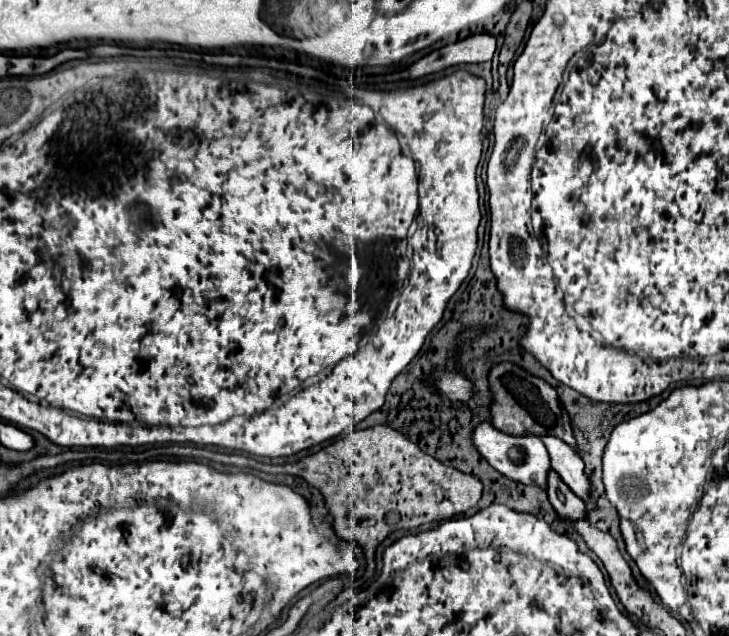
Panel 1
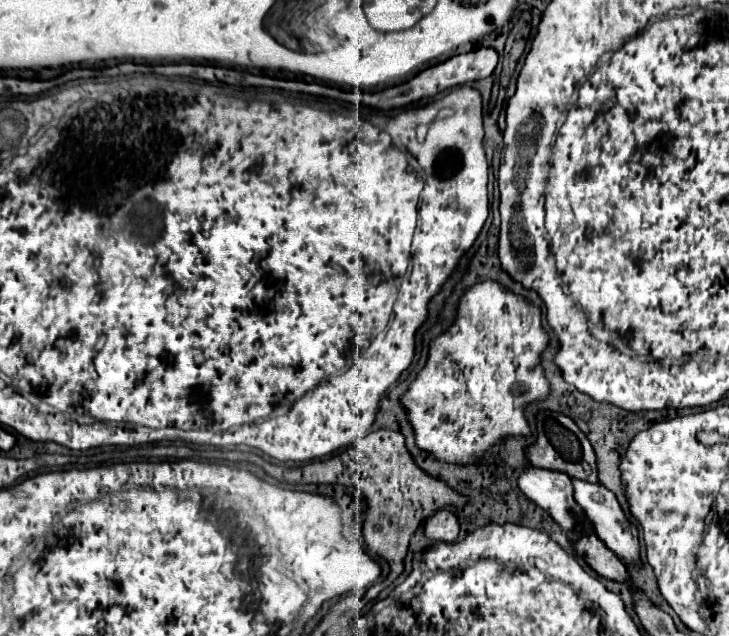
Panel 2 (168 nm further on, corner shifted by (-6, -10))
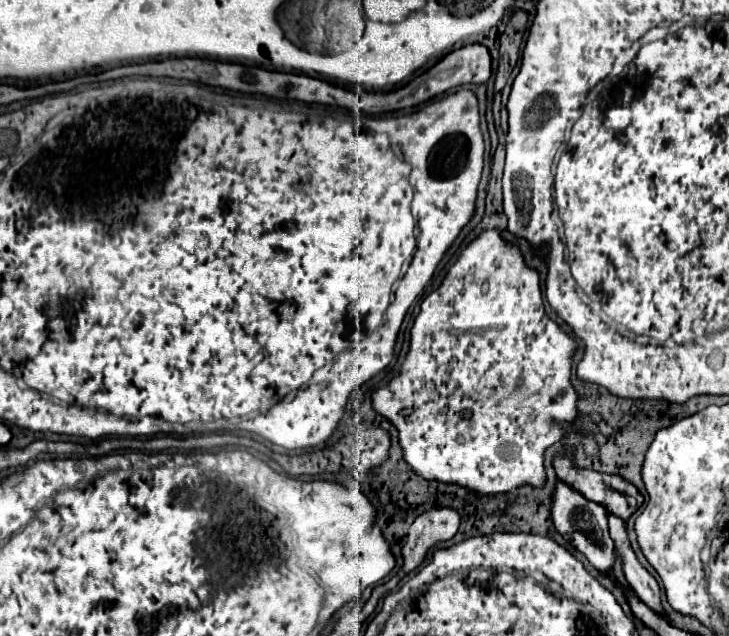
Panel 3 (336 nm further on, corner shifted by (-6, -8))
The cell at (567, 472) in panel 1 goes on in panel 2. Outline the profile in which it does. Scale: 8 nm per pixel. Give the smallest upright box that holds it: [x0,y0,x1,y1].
[572,480,638,566]

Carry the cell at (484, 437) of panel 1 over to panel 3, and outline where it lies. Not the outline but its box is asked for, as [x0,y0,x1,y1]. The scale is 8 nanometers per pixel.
[552,482,616,574]

